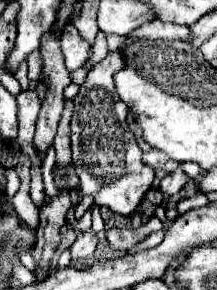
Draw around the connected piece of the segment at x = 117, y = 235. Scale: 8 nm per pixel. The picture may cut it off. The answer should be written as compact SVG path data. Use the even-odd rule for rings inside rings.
M140 227L140 229L108 229L106 237L112 249L116 251L124 251L128 253L132 247L136 247L138 243L142 243L152 231L148 231L148 227Z

